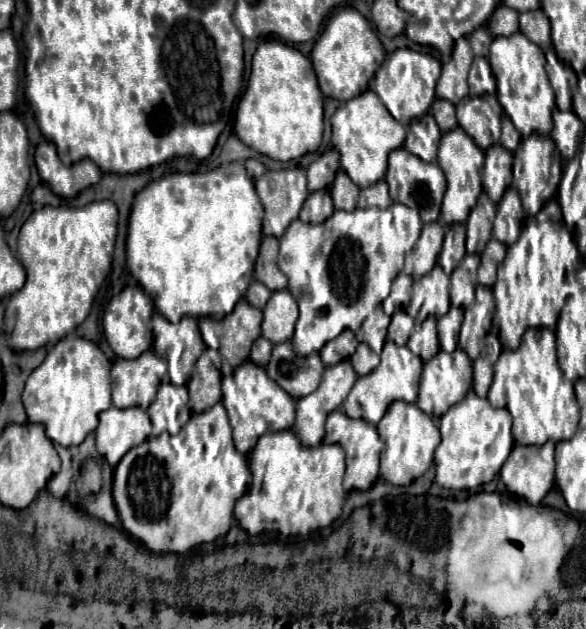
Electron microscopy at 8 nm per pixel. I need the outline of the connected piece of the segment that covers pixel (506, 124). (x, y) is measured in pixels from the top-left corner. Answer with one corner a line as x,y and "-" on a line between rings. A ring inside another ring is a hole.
503,116
501,120
501,138
499,144
503,144
507,150
515,150
521,142
521,134
517,132
517,128
511,124
511,120
507,116

